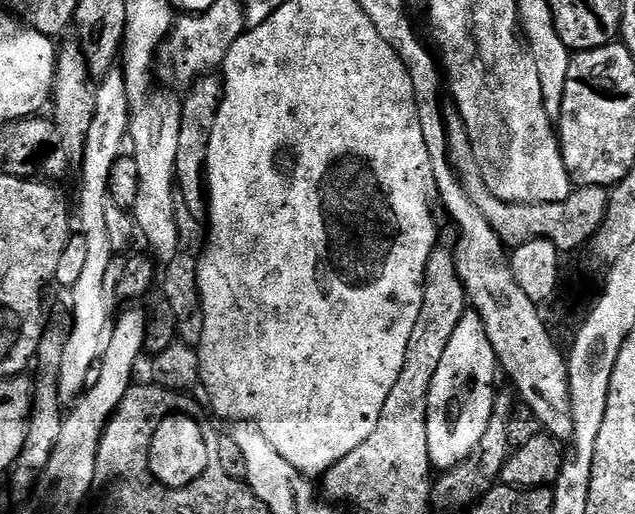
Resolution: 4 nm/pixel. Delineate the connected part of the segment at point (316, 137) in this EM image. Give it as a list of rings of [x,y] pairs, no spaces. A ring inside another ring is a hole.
[[[239,37],[239,38],[237,38],[237,40],[236,40],[236,41],[235,41],[235,42],[234,42],[234,46],[230,46],[230,50],[229,50],[229,51],[228,51],[228,57],[226,57],[226,59],[224,59],[224,63],[223,63],[223,65],[222,65],[222,79],[223,79],[223,83],[224,83],[224,97],[223,97],[223,98],[222,98],[222,100],[221,100],[221,108],[220,108],[220,109],[219,109],[219,110],[218,110],[218,116],[217,116],[217,121],[216,121],[216,123],[214,123],[214,132],[213,132],[213,134],[212,134],[212,135],[211,135],[211,137],[210,137],[210,144],[209,144],[209,150],[208,150],[208,161],[207,161],[207,169],[206,169],[206,179],[207,179],[207,199],[208,199],[208,213],[207,213],[207,215],[208,215],[208,216],[209,216],[209,217],[210,217],[210,219],[211,219],[211,218],[212,218],[212,229],[210,229],[210,230],[209,230],[209,232],[208,232],[208,229],[207,229],[207,232],[206,232],[206,243],[205,243],[205,245],[204,245],[204,250],[203,250],[203,253],[202,253],[202,255],[201,255],[201,257],[200,257],[200,265],[199,265],[199,266],[198,266],[198,270],[197,270],[197,271],[196,271],[196,273],[197,273],[197,274],[198,274],[198,286],[199,286],[199,287],[200,287],[200,301],[201,301],[201,302],[202,302],[202,310],[203,310],[203,311],[204,311],[204,325],[203,325],[203,326],[202,326],[202,338],[201,338],[201,339],[200,339],[200,342],[199,342],[199,345],[198,345],[198,351],[199,351],[199,353],[200,353],[200,378],[201,378],[201,381],[202,381],[202,388],[205,388],[205,390],[206,390],[206,391],[208,391],[208,396],[209,396],[209,398],[210,398],[210,399],[212,399],[212,408],[213,408],[213,409],[212,409],[212,408],[211,408],[211,411],[212,411],[212,412],[213,412],[213,413],[215,413],[215,412],[214,412],[214,411],[216,411],[216,412],[217,412],[217,414],[218,414],[218,415],[220,415],[220,416],[221,416],[221,418],[222,418],[222,419],[224,419],[224,420],[228,420],[228,421],[227,421],[227,422],[251,422],[251,423],[253,423],[253,424],[255,424],[255,425],[256,425],[256,427],[257,427],[257,428],[260,428],[260,429],[261,429],[261,430],[262,430],[262,434],[266,434],[266,438],[267,438],[267,439],[268,439],[268,441],[269,441],[269,442],[270,442],[270,446],[274,446],[274,450],[278,450],[278,454],[282,454],[282,458],[286,458],[286,460],[287,460],[287,461],[288,461],[288,462],[290,462],[290,463],[291,463],[291,464],[292,464],[292,465],[294,465],[294,467],[296,467],[296,468],[297,468],[297,469],[298,469],[298,470],[299,470],[299,471],[300,471],[300,473],[301,473],[301,474],[309,474],[309,473],[308,473],[308,472],[317,472],[317,474],[323,474],[323,473],[326,473],[326,472],[328,472],[328,471],[330,471],[330,470],[331,470],[331,468],[333,468],[333,467],[334,467],[334,465],[335,465],[335,464],[336,464],[336,463],[337,463],[337,462],[339,462],[339,460],[341,460],[341,459],[342,459],[342,458],[346,458],[346,454],[350,454],[350,453],[351,453],[351,452],[353,452],[353,451],[354,451],[354,450],[358,450],[358,446],[362,446],[362,442],[366,442],[366,438],[370,438],[370,434],[374,434],[374,430],[375,430],[375,429],[376,429],[376,427],[377,427],[377,426],[378,426],[378,422],[379,422],[379,421],[380,421],[380,419],[381,419],[381,418],[382,418],[382,410],[383,410],[383,409],[384,409],[384,407],[385,407],[385,406],[386,406],[386,398],[390,398],[390,390],[394,390],[394,382],[398,382],[398,378],[399,378],[399,377],[400,377],[400,375],[401,375],[401,374],[402,374],[402,370],[403,370],[403,369],[404,369],[404,367],[405,367],[405,366],[406,366],[406,350],[407,350],[407,349],[408,349],[408,347],[409,347],[409,346],[410,346],[410,334],[414,334],[414,326],[415,326],[415,325],[416,325],[416,323],[417,323],[417,322],[418,322],[418,314],[419,314],[419,313],[420,313],[420,311],[421,311],[421,310],[422,310],[422,302],[423,302],[423,301],[424,301],[424,278],[425,278],[425,276],[427,276],[427,275],[428,275],[428,260],[429,260],[429,258],[430,258],[430,257],[432,257],[432,250],[433,250],[433,248],[435,248],[435,247],[437,247],[437,244],[438,244],[438,240],[436,240],[436,222],[435,222],[435,220],[434,220],[434,219],[433,219],[433,218],[432,218],[432,200],[433,200],[433,201],[434,201],[434,193],[435,193],[435,192],[436,192],[436,191],[437,191],[437,189],[436,189],[436,182],[435,182],[435,178],[434,178],[434,174],[433,174],[433,173],[432,173],[432,166],[431,166],[431,160],[430,160],[430,152],[429,152],[429,150],[427,150],[427,148],[426,148],[426,142],[424,142],[424,141],[423,141],[423,136],[422,136],[422,126],[421,126],[421,125],[420,125],[420,124],[419,124],[419,110],[418,110],[418,108],[417,108],[417,104],[416,104],[416,102],[415,102],[415,90],[414,90],[414,86],[413,86],[413,85],[412,85],[412,84],[411,84],[411,76],[410,76],[410,74],[409,74],[409,73],[408,73],[408,70],[407,70],[407,68],[406,68],[406,66],[405,66],[405,65],[404,65],[404,64],[403,64],[403,60],[402,60],[402,58],[401,58],[401,57],[400,57],[400,56],[399,56],[399,55],[398,55],[398,53],[396,53],[396,52],[395,52],[395,51],[394,51],[394,49],[392,49],[392,48],[391,48],[391,46],[390,46],[390,43],[388,43],[388,42],[386,42],[386,38],[381,38],[381,40],[243,40],[243,39],[242,39],[242,37]],[[419,236],[420,236],[420,240],[421,240],[421,242],[422,242],[422,243],[424,243],[424,244],[416,244],[416,239],[418,239],[418,238],[419,238]]]

